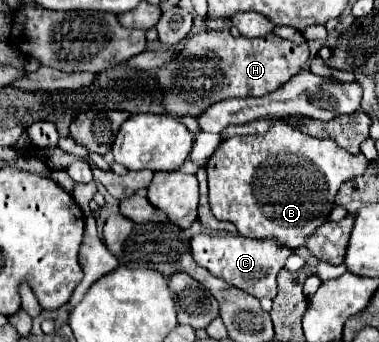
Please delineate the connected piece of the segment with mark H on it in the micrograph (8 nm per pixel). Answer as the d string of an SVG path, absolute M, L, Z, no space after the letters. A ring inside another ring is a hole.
M229 29L223 31L201 31L187 37L183 47L183 57L163 69L155 69L159 85L163 85L163 105L167 113L197 117L201 109L213 105L215 101L229 97L261 97L281 85L285 85L293 75L301 71L309 59L307 43L293 43L267 33L265 37L233 37Z

